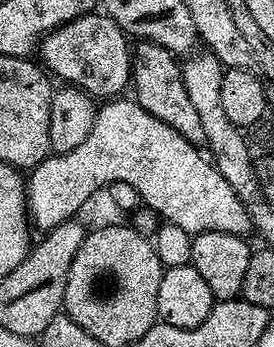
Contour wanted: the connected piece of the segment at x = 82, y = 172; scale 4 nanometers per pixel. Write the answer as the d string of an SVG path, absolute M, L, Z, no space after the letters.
M113 97L101 102L96 108L94 125L86 136L86 141L82 141L78 149L70 149L70 153L61 155L49 154L48 158L27 172L26 198L31 222L40 233L53 231L58 224L79 216L79 211L87 205L88 198L95 191L103 192L109 183L122 181L133 187L139 202L169 227L186 229L186 233L191 236L198 233L251 236L254 228L248 207L238 197L238 193L234 193L230 181L222 177L211 158L200 150L197 144L186 141L186 137L170 129L170 125L158 121L158 117L150 117L150 113L146 113L146 109L142 109L142 105L138 105L135 98Z

